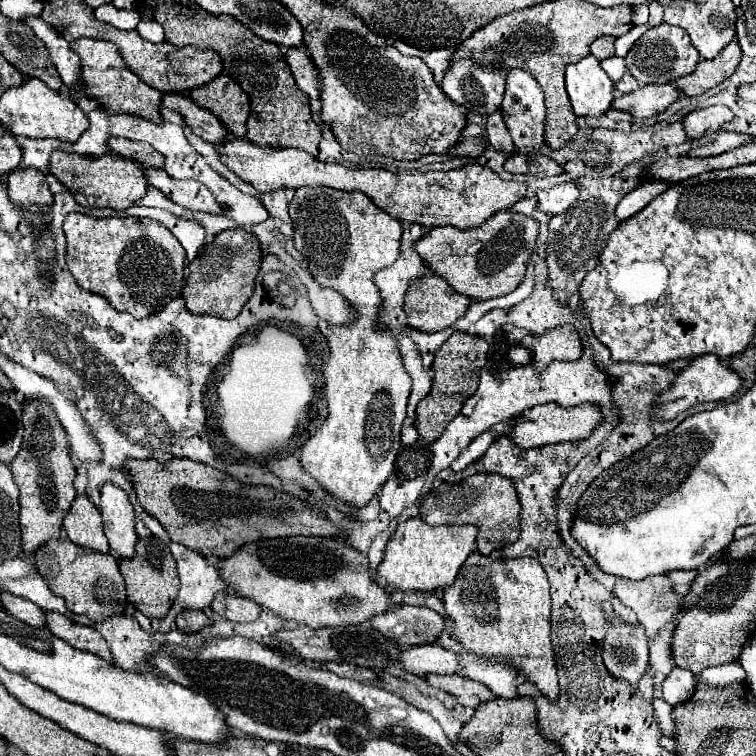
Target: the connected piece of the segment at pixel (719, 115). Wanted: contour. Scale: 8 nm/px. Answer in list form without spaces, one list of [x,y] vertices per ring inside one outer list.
[[[713,105],[707,109],[693,111],[683,117],[683,131],[689,139],[701,139],[703,135],[711,135],[723,127],[725,121],[731,121],[733,113],[725,105]]]

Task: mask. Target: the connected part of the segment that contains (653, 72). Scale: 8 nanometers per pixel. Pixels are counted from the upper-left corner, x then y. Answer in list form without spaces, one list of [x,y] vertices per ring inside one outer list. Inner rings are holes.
[[[661,23],[659,27],[649,29],[639,41],[635,41],[635,45],[631,47],[631,51],[625,57],[629,73],[643,85],[647,85],[647,83],[669,83],[673,79],[689,75],[695,71],[695,65],[699,61],[701,61],[701,55],[691,45],[689,35],[683,29],[679,29],[675,25],[667,25],[667,23]]]

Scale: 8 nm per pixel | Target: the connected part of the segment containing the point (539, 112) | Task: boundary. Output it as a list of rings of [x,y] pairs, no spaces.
[[[507,69],[505,71],[505,99],[501,103],[505,125],[513,137],[517,151],[531,153],[539,149],[543,139],[543,125],[545,125],[545,105],[543,105],[543,91],[539,83],[521,69]]]

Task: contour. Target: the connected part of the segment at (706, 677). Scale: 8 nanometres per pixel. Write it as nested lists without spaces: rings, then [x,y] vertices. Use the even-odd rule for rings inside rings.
[[[739,663],[717,665],[717,667],[709,667],[703,673],[699,673],[697,681],[705,681],[715,687],[725,687],[725,685],[731,685],[737,681],[745,681],[745,671]]]

